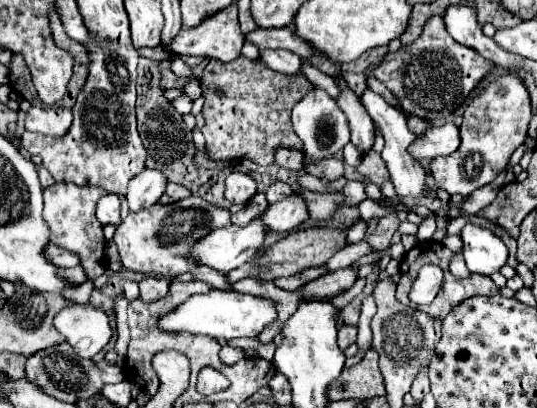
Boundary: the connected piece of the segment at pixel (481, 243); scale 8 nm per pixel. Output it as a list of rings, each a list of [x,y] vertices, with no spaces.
[[[469,223],[461,231],[461,239],[463,239],[463,257],[471,273],[491,275],[501,271],[503,265],[507,265],[509,251],[505,243],[489,229]]]

